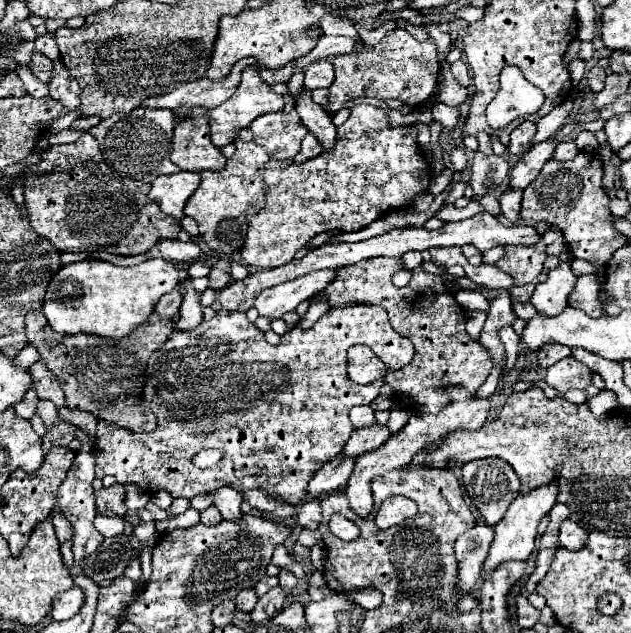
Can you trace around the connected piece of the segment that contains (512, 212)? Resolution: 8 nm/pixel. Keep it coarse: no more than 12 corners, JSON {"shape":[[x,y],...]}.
{"shape":[[506,189],[502,215],[516,225],[532,225],[520,217],[522,189]]}

